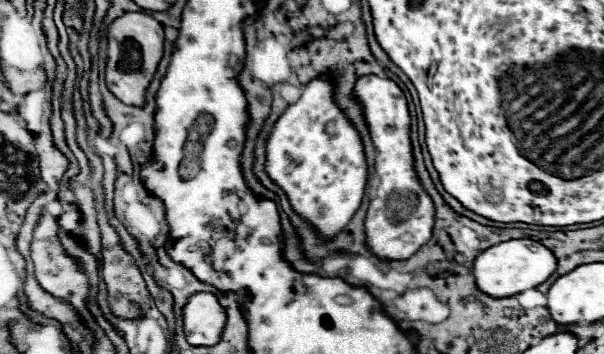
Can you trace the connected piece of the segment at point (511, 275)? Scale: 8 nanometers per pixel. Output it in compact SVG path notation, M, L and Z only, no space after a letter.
M510 239L510 241L488 247L476 257L474 277L476 277L476 285L484 293L492 297L508 297L508 295L518 295L530 287L538 287L556 271L556 267L558 267L556 255L548 247L544 247L540 241Z

